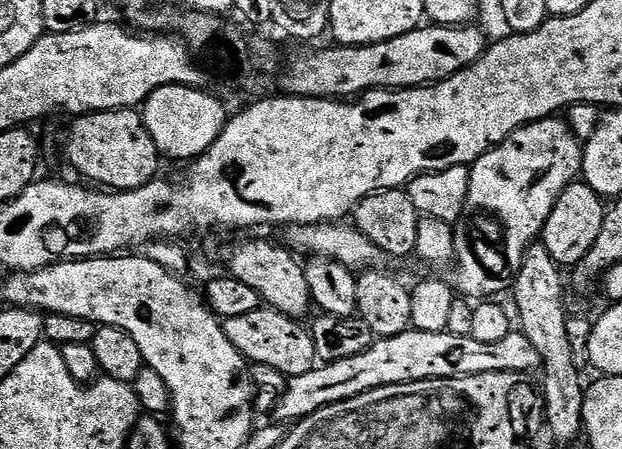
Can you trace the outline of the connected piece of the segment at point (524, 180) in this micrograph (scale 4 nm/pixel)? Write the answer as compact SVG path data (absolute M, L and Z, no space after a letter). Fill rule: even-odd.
M554 115L545 117L541 121L533 121L530 125L525 125L521 129L515 130L507 140L499 143L495 148L487 150L479 160L473 162L469 171L469 187L467 189L467 199L465 200L465 212L461 220L456 222L453 230L453 257L455 262L457 261L457 266L453 269L451 284L462 298L493 299L498 296L496 293L501 293L504 289L506 292L512 286L513 280L519 275L519 267L523 263L523 255L544 234L545 224L555 207L555 203L559 199L559 195L563 195L565 188L574 184L581 177L581 160L584 154L583 143L571 131L568 120Z

